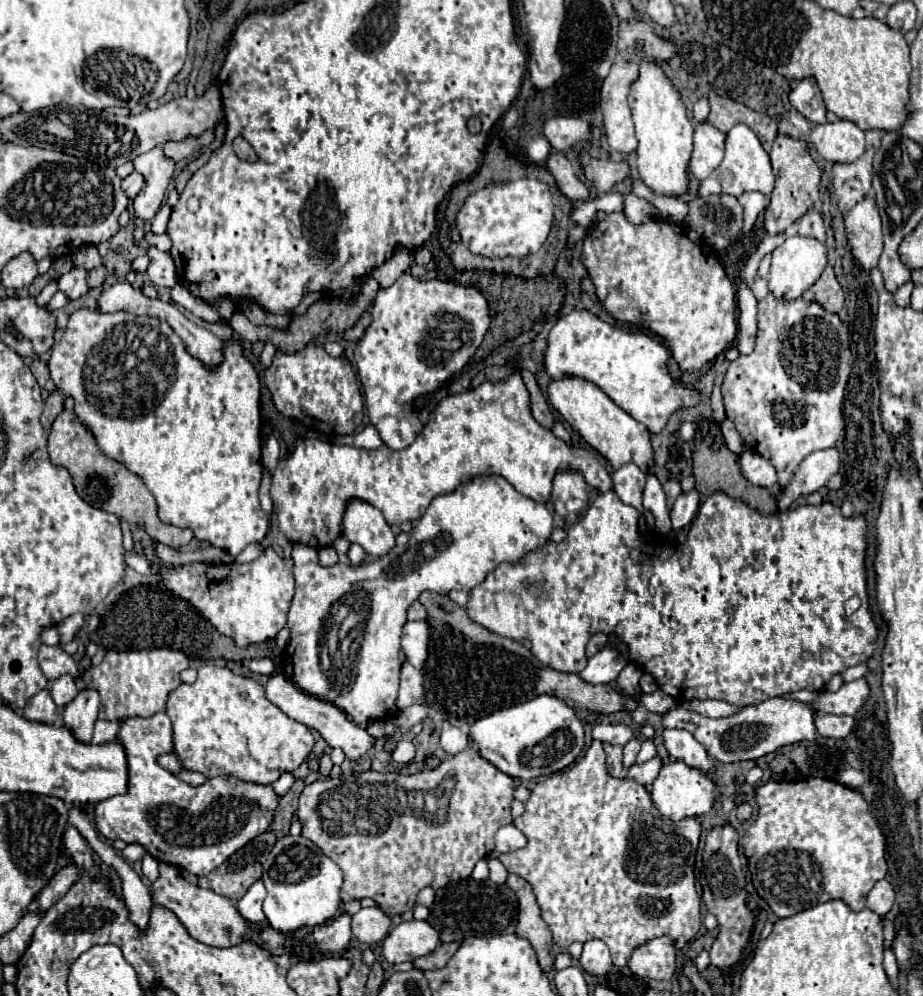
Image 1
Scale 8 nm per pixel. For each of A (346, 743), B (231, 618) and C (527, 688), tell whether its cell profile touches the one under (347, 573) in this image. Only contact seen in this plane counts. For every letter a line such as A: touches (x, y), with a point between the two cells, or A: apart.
A: touches (313, 694)
B: touches (294, 591)
C: touches (437, 592)

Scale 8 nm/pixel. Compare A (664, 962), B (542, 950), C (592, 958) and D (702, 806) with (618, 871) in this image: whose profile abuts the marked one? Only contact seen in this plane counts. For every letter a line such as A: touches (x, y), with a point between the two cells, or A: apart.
A: touches (651, 939)
B: touches (537, 903)
C: touches (605, 944)
D: touches (666, 816)

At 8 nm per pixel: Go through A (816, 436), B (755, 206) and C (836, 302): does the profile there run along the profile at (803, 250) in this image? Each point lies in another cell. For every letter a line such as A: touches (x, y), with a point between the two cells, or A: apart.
A: touches (783, 298)
B: apart
C: touches (815, 281)

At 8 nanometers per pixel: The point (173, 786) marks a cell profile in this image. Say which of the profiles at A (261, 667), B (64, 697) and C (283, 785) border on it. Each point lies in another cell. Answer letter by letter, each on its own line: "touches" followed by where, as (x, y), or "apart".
A: apart
B: apart
C: touches (275, 791)

